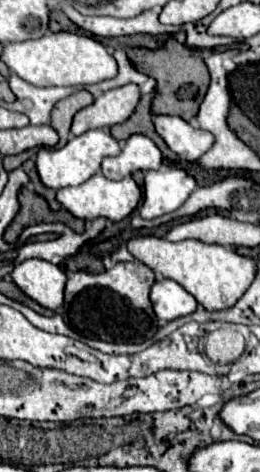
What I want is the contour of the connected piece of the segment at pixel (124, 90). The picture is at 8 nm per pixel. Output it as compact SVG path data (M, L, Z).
M125 84L103 92L101 98L97 98L93 104L75 114L71 134L81 136L87 130L109 128L119 122L125 122L133 114L139 98L139 88L133 84Z

